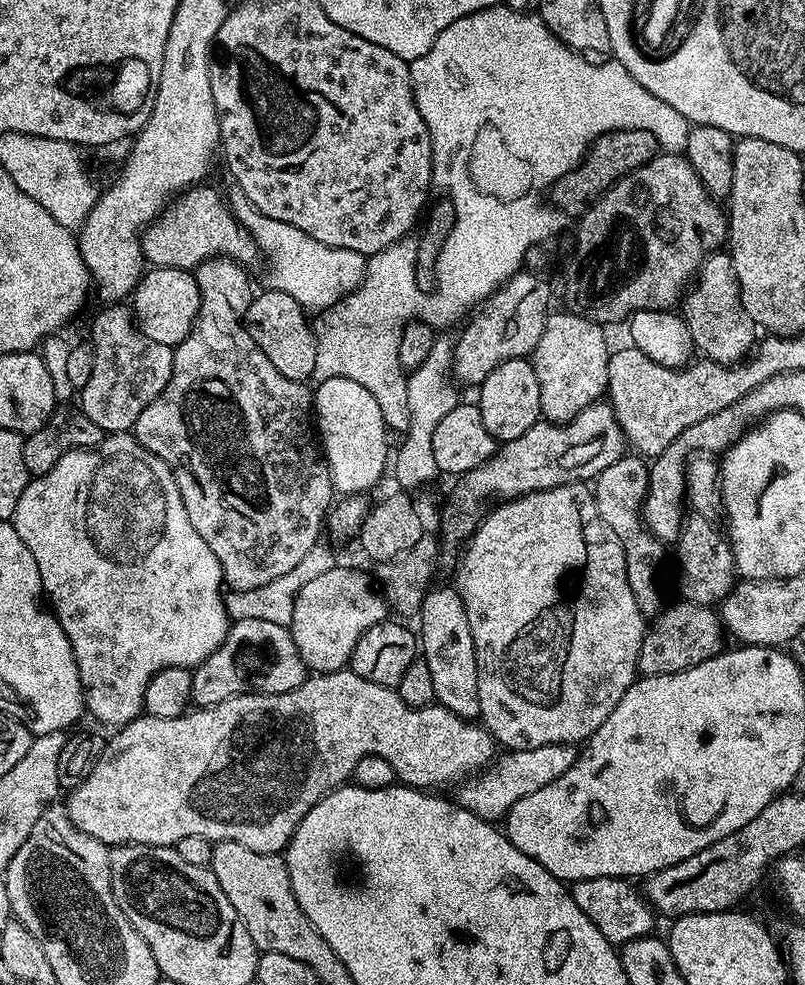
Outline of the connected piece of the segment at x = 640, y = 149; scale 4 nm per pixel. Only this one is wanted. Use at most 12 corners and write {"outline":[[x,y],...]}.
{"outline":[[650,130],[602,134],[554,181],[551,207],[579,217],[657,155]]}

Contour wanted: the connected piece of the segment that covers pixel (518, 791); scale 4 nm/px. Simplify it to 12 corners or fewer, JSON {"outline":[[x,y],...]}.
{"outline":[[571,744],[511,750],[459,785],[459,807],[486,822],[562,778]]}

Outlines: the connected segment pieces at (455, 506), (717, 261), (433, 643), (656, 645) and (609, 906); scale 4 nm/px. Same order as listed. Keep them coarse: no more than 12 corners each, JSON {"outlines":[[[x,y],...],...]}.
{"outlines":[[[608,402],[538,422],[455,481],[439,539],[471,540],[495,496],[595,481],[625,452]],[[731,255],[704,259],[682,301],[693,345],[739,364],[758,329]],[[429,587],[418,648],[435,703],[475,721],[478,662],[455,587]],[[707,604],[667,605],[647,625],[640,676],[681,672],[725,651]],[[577,880],[578,910],[613,946],[653,935],[657,913],[635,883]]]}

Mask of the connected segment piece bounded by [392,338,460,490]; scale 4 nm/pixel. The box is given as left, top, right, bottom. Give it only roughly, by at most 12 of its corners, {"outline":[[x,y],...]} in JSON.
{"outline":[[438,338],[408,375],[410,426],[392,471],[401,489],[439,475],[434,429],[460,402],[453,343]]}

